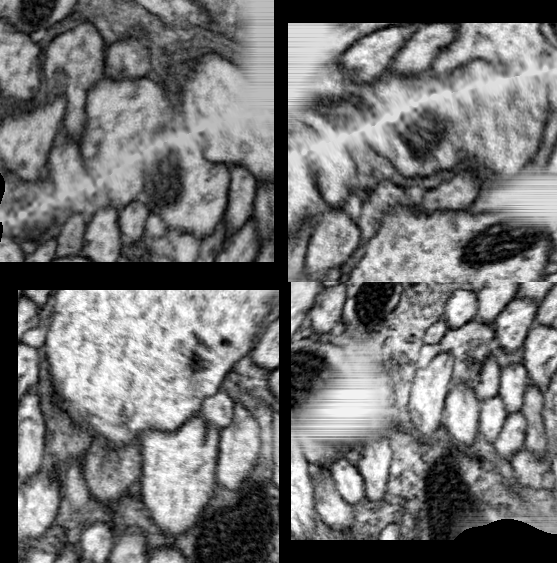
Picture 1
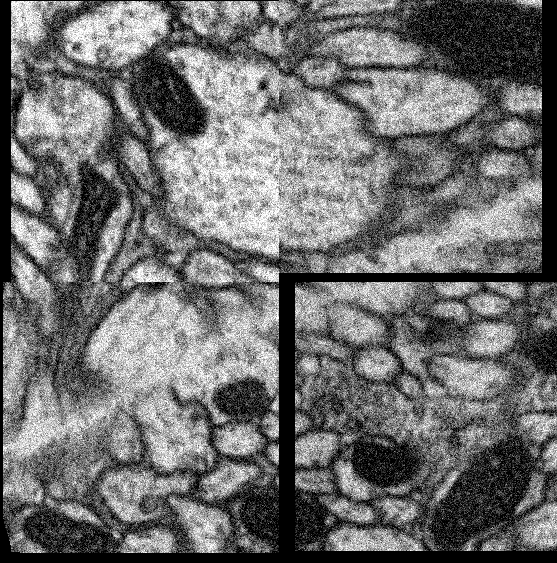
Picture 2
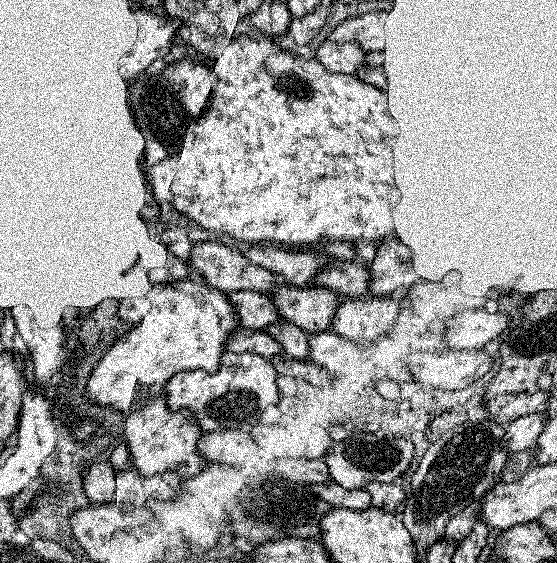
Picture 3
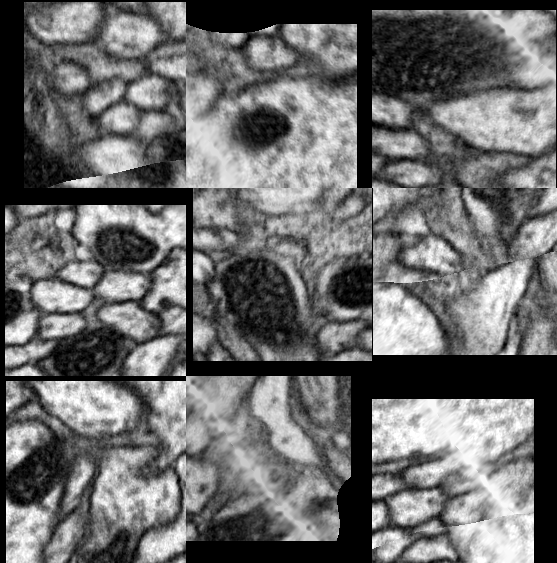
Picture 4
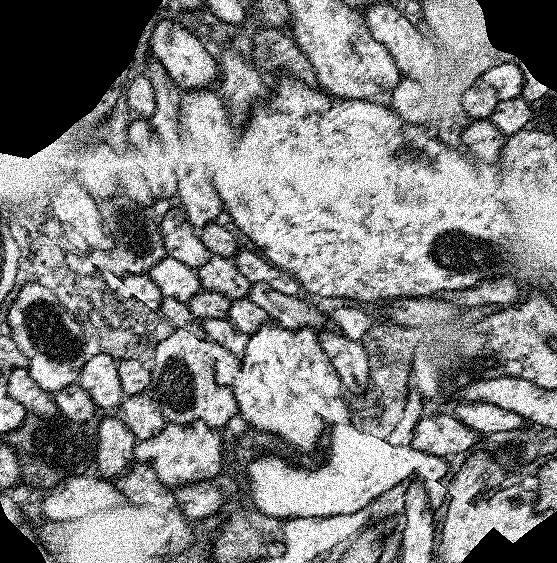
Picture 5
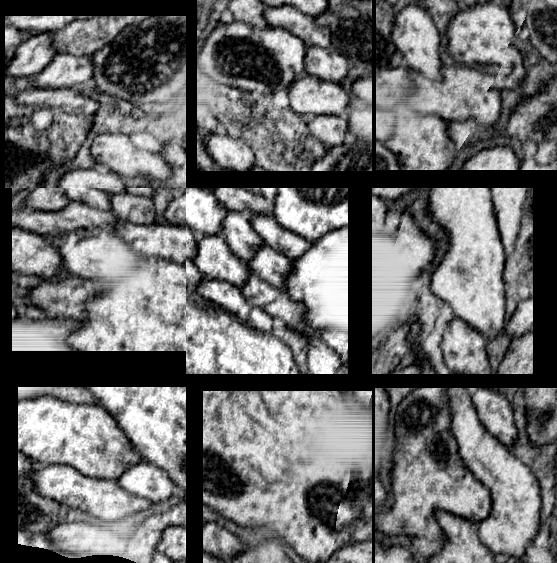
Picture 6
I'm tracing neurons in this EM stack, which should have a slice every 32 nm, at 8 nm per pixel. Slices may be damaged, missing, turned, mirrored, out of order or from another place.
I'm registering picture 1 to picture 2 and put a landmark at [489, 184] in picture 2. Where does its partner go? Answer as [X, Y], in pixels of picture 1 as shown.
[77, 536]

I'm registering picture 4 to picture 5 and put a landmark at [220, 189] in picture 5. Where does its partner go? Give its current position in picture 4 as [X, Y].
[184, 38]

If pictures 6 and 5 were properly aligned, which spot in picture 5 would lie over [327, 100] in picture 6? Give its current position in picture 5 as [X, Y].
[106, 386]

